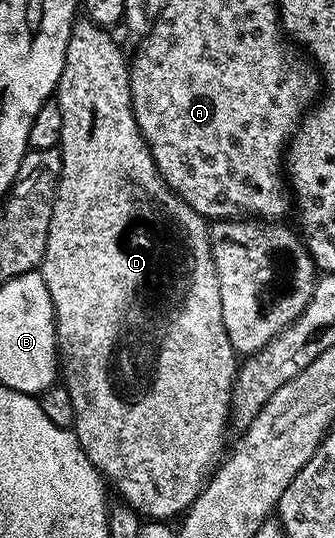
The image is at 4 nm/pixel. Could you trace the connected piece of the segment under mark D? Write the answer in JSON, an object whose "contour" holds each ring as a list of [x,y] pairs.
{"contour":[[[80,16],[73,23],[69,43],[65,47],[65,63],[61,67],[61,79],[53,94],[61,107],[61,139],[57,146],[61,159],[59,180],[54,186],[55,202],[51,205],[49,239],[45,243],[45,255],[37,272],[49,287],[55,311],[55,348],[59,355],[62,388],[73,395],[75,423],[73,432],[79,446],[88,459],[108,482],[115,484],[122,500],[136,513],[147,519],[167,521],[186,513],[196,501],[204,485],[216,468],[215,456],[223,449],[223,436],[229,430],[232,416],[231,394],[237,370],[237,354],[229,343],[225,331],[225,319],[221,317],[221,291],[217,283],[217,271],[211,254],[211,234],[208,218],[178,196],[159,173],[153,155],[138,129],[137,119],[131,110],[129,57],[110,37],[104,26]]]}

